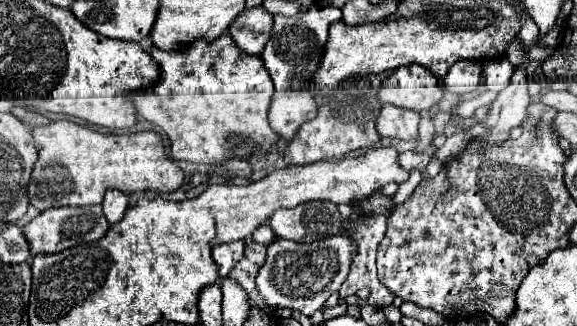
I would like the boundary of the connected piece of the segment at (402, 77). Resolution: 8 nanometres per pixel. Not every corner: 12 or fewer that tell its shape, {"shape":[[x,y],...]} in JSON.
{"shape":[[418,64],[378,90],[382,104],[416,112],[442,100],[442,82]]}

